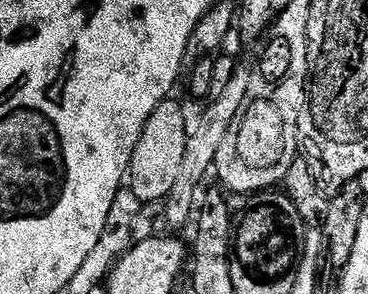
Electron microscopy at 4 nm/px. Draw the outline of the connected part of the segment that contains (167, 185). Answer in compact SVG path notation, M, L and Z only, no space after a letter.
M167 99L152 111L144 131L140 135L140 143L136 143L136 151L132 151L130 160L130 172L128 174L128 187L136 195L136 199L142 202L163 201L172 191L172 186L176 184L176 178L180 175L180 167L183 166L184 147L188 136L188 125L186 129L186 113L174 102L174 99Z

